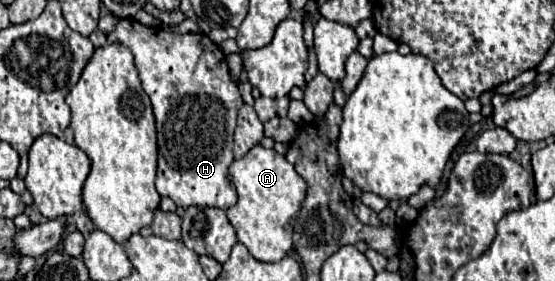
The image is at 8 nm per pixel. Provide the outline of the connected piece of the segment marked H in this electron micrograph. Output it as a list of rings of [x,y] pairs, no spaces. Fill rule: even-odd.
[[[120,19],[116,29],[112,33],[108,33],[108,43],[124,43],[132,55],[134,55],[134,63],[136,63],[136,69],[138,69],[138,75],[142,79],[142,87],[144,91],[148,93],[150,101],[152,101],[152,107],[154,107],[154,117],[156,117],[156,129],[158,129],[158,175],[156,175],[156,189],[162,197],[170,197],[178,207],[190,207],[190,205],[196,205],[196,207],[220,207],[220,209],[228,209],[236,203],[236,189],[232,185],[232,181],[228,179],[228,167],[232,163],[232,147],[234,147],[234,141],[232,141],[232,135],[234,135],[234,127],[236,127],[236,113],[238,109],[244,105],[240,93],[238,93],[238,85],[230,79],[230,73],[228,73],[228,65],[224,61],[224,53],[204,35],[204,33],[188,33],[188,35],[180,35],[180,33],[172,33],[172,31],[164,31],[162,27],[146,27],[142,23],[138,23],[136,19]]]

